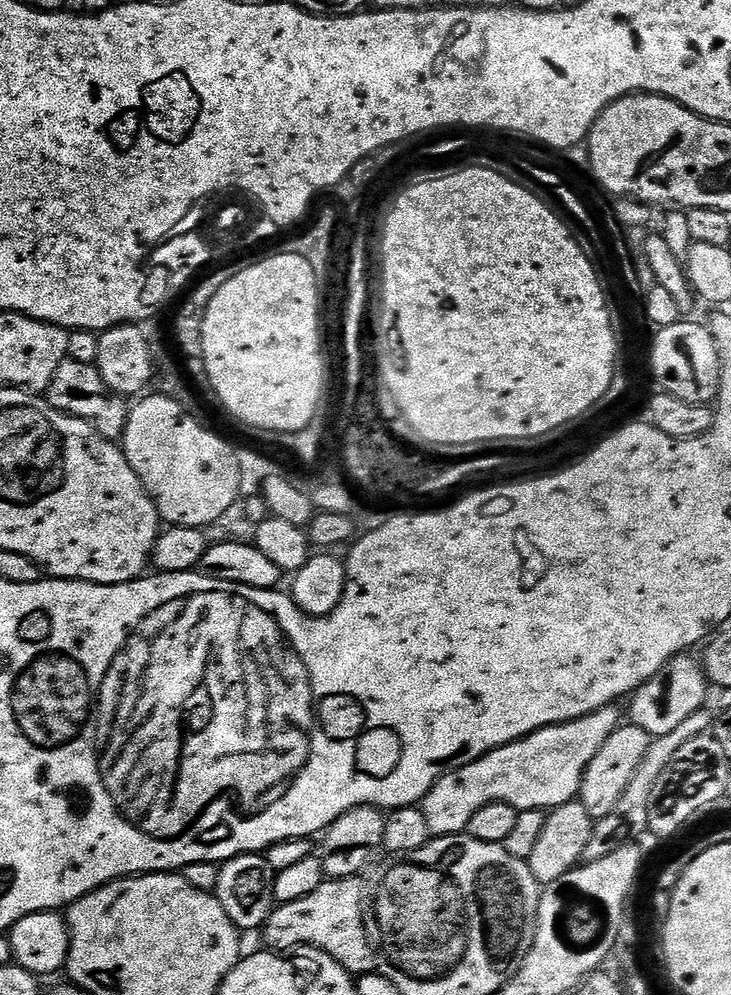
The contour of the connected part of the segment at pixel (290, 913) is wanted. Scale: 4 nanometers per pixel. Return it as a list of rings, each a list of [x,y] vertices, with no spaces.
[[[360,876],[325,879],[324,883],[314,890],[314,894],[306,894],[306,898],[298,898],[298,902],[286,902],[273,907],[262,935],[269,949],[284,954],[289,950],[302,947],[321,948],[330,958],[334,958],[353,978],[368,976],[376,971],[376,959],[372,949],[372,941],[366,938],[364,925],[364,905],[366,903],[366,884]]]

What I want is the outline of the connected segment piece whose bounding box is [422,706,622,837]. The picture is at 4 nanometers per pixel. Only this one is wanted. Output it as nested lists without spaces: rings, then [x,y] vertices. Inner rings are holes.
[[[609,706],[586,714],[577,720],[543,728],[512,744],[496,748],[493,752],[487,752],[482,758],[478,758],[466,766],[445,772],[440,777],[440,781],[426,793],[422,801],[426,826],[430,826],[432,836],[459,836],[467,833],[470,818],[474,818],[474,814],[478,814],[478,810],[482,810],[482,806],[494,802],[506,802],[519,811],[525,812],[535,808],[551,810],[577,799],[580,795],[586,766],[590,766],[590,762],[594,762],[594,754],[598,754],[598,750],[602,750],[602,742],[606,742],[606,738],[610,738],[610,734],[614,734],[614,730],[621,727],[622,712],[621,709],[620,712],[618,709],[619,707]]]

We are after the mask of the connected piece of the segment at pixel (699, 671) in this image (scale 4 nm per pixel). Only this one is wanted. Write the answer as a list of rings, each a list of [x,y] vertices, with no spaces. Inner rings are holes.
[[[696,654],[675,656],[662,671],[654,674],[654,678],[650,678],[632,693],[627,701],[628,712],[626,708],[626,716],[631,724],[646,730],[646,734],[655,738],[670,734],[670,730],[677,728],[685,718],[690,718],[690,714],[705,707],[707,700],[704,699],[708,696],[710,681],[704,673],[701,657],[692,655]]]

